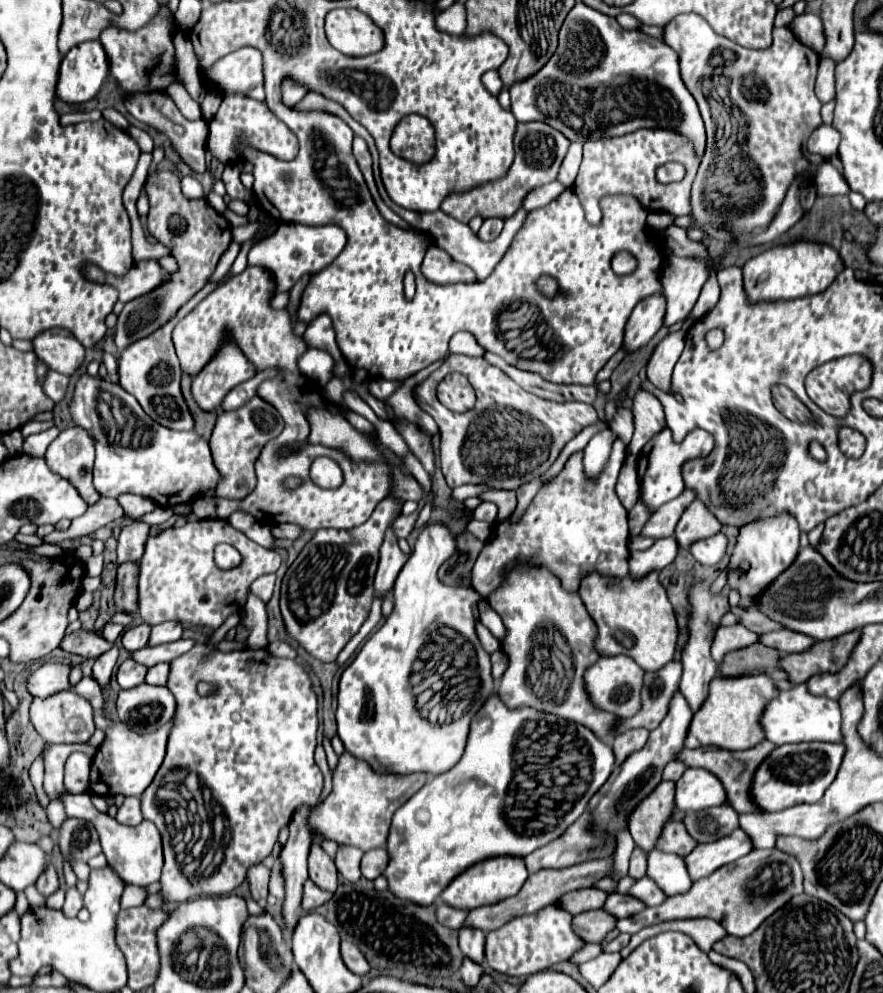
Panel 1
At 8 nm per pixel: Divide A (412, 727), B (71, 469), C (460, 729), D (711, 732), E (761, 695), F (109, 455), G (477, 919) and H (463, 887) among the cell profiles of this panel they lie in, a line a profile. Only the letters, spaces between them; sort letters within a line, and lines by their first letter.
A C
B
D E
F
G
H

